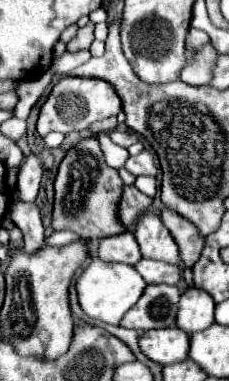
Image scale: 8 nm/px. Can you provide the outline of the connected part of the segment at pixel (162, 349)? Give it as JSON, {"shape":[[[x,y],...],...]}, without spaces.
{"shape":[[[178,327],[170,329],[152,329],[140,335],[140,349],[152,361],[162,365],[178,363],[188,357],[190,351],[190,335],[182,333]]]}

